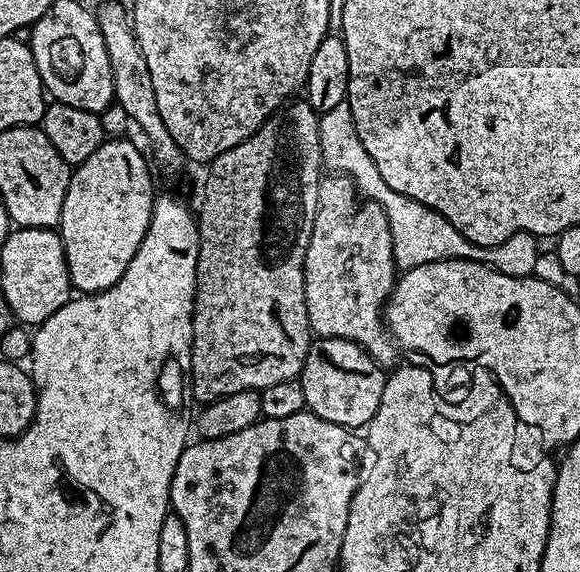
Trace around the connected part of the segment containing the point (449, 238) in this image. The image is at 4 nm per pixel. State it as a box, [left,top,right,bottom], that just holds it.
[319,100,538,277]

